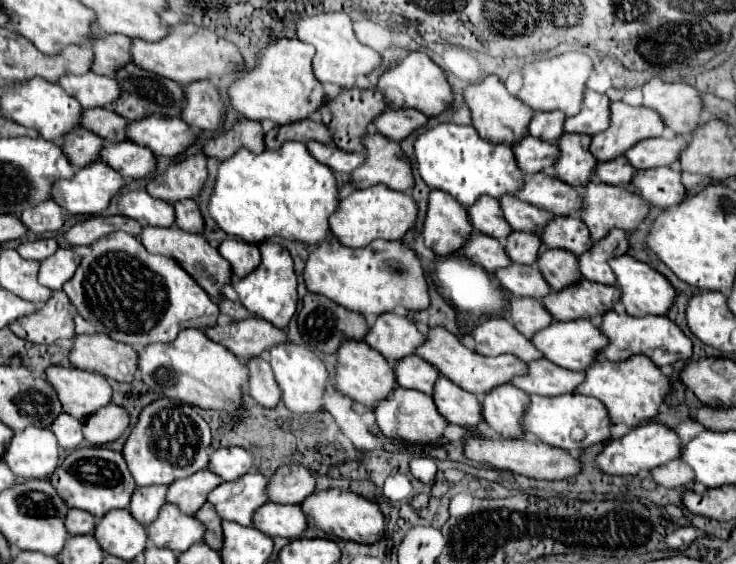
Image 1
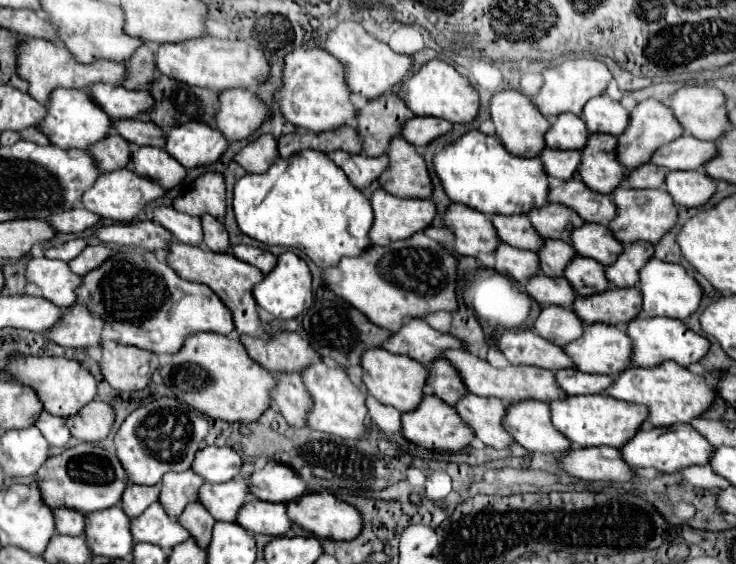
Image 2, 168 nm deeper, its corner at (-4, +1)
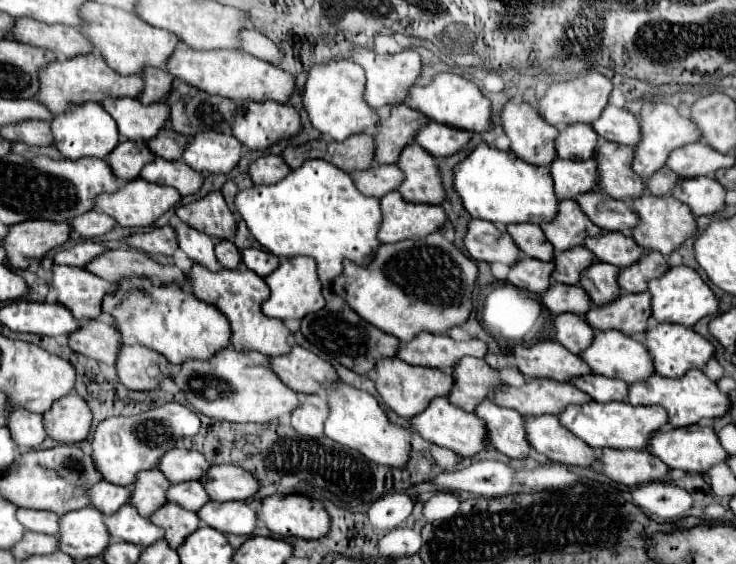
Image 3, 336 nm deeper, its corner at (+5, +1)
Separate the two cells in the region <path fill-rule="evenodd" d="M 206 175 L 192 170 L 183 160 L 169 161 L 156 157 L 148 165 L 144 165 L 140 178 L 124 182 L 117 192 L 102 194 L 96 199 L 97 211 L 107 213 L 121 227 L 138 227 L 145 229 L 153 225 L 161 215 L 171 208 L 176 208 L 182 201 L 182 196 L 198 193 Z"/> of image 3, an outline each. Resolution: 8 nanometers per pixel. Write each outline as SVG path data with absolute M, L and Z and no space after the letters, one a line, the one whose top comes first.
M156 157L148 165L144 165L140 172L140 179L169 186L179 191L182 196L198 193L206 175L192 170L183 160L169 161Z
M137 178L131 182L124 182L117 192L102 194L96 199L97 211L107 213L121 227L138 227L145 229L153 225L161 215L167 213L171 208L176 208L182 201L182 195L173 187L151 183Z

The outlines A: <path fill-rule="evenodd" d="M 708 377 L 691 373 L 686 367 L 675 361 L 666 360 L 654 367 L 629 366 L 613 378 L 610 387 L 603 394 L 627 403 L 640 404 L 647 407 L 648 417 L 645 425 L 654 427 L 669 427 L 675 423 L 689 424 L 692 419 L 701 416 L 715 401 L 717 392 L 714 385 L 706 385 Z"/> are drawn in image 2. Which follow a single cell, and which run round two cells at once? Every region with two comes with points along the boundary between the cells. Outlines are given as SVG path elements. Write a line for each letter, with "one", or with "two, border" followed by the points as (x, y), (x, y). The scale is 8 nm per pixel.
A: one

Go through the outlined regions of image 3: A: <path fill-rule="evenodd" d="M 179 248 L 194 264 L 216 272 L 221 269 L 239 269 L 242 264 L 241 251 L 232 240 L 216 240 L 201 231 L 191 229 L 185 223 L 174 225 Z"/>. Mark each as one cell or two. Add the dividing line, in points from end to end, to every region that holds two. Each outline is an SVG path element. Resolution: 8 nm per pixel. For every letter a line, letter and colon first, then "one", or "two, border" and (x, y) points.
A: two, border (215, 241), (213, 243), (214, 255), (224, 268)

